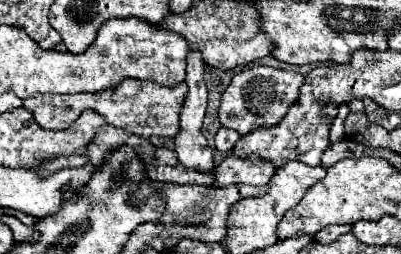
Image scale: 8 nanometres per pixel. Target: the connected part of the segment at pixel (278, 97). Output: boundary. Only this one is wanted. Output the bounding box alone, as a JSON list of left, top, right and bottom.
[218,66,304,136]

